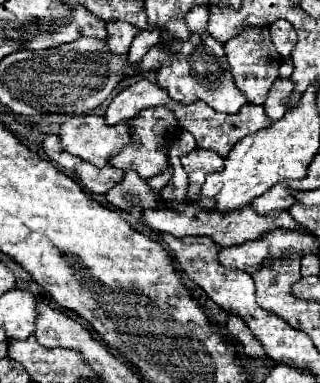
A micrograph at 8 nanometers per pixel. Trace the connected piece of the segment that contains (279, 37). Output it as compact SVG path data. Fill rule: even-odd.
M276 20L268 28L270 28L272 44L278 50L278 54L288 58L292 48L296 46L296 30L294 30L294 26L290 26L288 20Z

